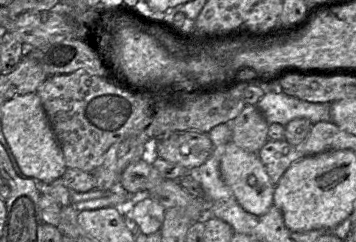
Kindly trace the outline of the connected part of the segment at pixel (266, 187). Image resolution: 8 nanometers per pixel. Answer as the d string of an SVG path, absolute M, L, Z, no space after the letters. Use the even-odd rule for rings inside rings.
M230 141L221 158L220 173L245 211L264 215L273 206L275 185L256 153L245 151Z

